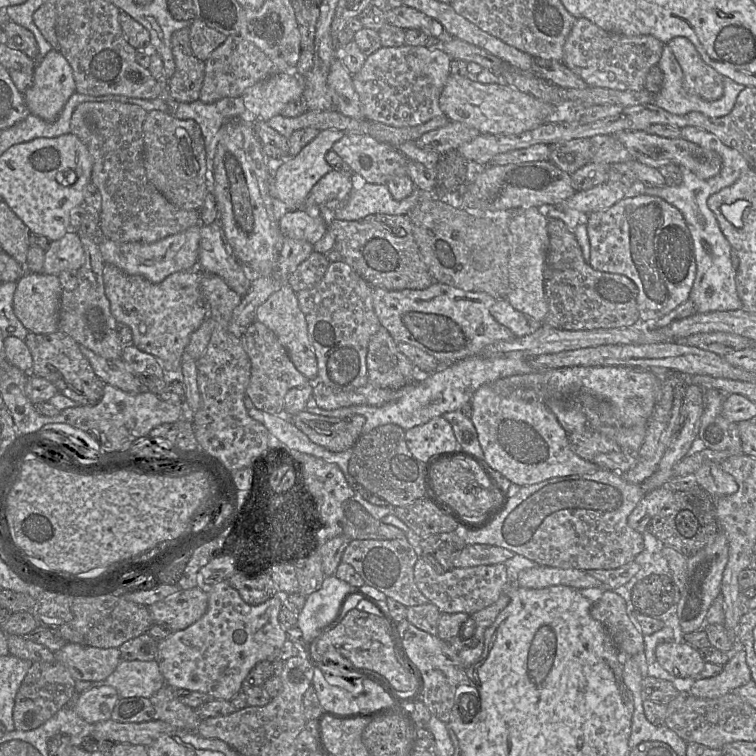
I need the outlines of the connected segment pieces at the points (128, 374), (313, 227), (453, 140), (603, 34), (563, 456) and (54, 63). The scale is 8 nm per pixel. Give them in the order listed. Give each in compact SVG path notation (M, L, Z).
M81 346L81 351L88 359L96 375L99 376L105 384L111 384L128 393L141 393L142 391L148 391L143 389L138 374L129 370L129 365L122 359L122 357L117 359L106 359L97 355L85 346Z
M296 210L287 212L279 219L279 228L285 238L317 243L328 231L320 214Z
M450 121L443 127L423 134L415 144L425 150L435 150L440 154L456 150L463 143L473 140L480 133L457 121Z
M578 18L564 44L562 62L590 87L641 90L650 68L658 64L663 46L664 43L651 35L614 34L586 18Z
M485 384L474 393L470 403L484 462L511 483L523 487L554 477L591 474L600 469L571 450L568 434L541 399L503 397L494 391L492 384Z
M51 50L36 64L33 81L23 94L30 114L55 121L76 92L73 70L59 50Z

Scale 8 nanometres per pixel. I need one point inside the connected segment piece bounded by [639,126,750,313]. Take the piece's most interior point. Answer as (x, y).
(714, 289)

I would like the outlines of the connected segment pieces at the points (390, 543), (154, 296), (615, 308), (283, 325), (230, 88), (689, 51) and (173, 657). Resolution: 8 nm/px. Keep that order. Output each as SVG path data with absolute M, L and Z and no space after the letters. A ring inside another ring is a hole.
M404 536L392 540L352 540L342 555L342 562L350 564L365 584L408 608L430 603L414 581L414 566L418 558L415 548Z
M105 264L103 279L104 279L105 294L106 294L106 297L108 298L108 300L110 302L111 313L112 313L113 317L115 318L115 320L117 321L118 324L125 324L132 330L132 335L133 335L132 342L133 342L133 344L138 349L154 355L158 359L161 366L163 367L163 370L175 371L177 369L181 369L182 355L185 352L185 349L190 342L190 337L191 337L192 333L200 327L202 322L208 316L210 316L210 307L209 307L208 302L205 299L204 295L202 294L201 287L200 287L201 270L197 268L197 269L191 269L191 270L176 272L176 273L169 275L167 278L165 278L160 283L152 283L142 276L129 275L129 274L124 273L123 271L121 271L120 269L118 269L114 265Z
M548 219L549 246L544 264L544 289L549 312L544 324L566 331L640 326L636 285L624 275L593 269L584 260L574 232L561 219Z
M285 284L279 291L263 303L256 315L256 319L268 327L277 336L279 342L286 349L289 358L310 382L318 380L318 362L308 334L308 325L295 292L289 284Z
M228 36L226 41L211 53L205 65L205 78L199 100L206 104L226 97L242 97L249 87L280 73L263 51L241 36Z
M678 36L667 45L682 69L683 87L689 94L707 101L715 101L723 95L724 76L703 61L689 39Z
M227 580L205 589L208 594L208 607L205 614L189 627L174 631L166 639L159 641L156 661L166 684L173 689L203 692L213 699L230 701L242 691L244 679L258 662L273 662L278 659L287 640L286 630L279 622L283 596L278 594L259 605L250 605L229 585Z

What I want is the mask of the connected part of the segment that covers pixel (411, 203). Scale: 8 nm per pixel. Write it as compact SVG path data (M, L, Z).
M360 183L345 200L345 206L334 213L334 219L357 221L372 214L409 215L418 201L423 197L424 191L416 186L414 192L403 200L395 200L387 185Z

